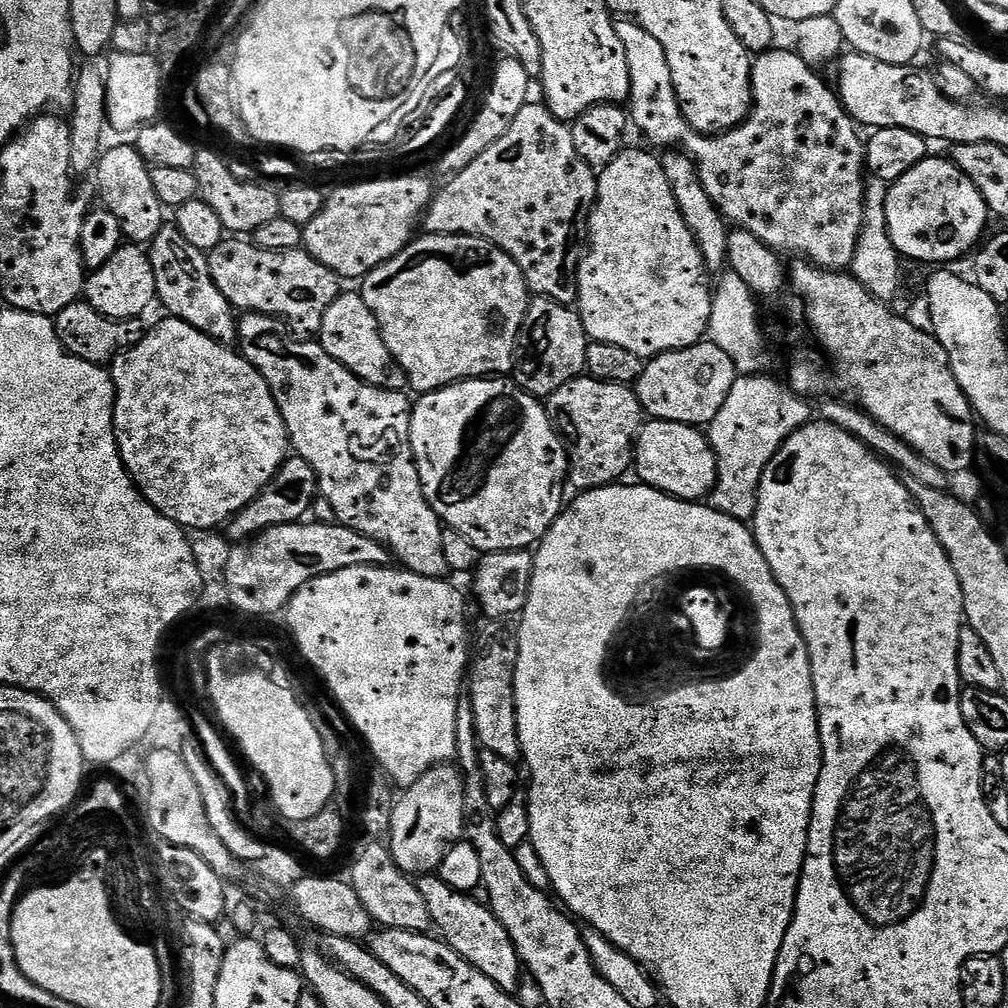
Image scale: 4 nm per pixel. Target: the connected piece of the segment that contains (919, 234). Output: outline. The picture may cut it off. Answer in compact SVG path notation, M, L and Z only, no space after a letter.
M935 154L929 155L918 162L918 166L906 170L902 178L891 181L888 189L886 226L905 261L936 264L932 266L951 265L948 264L951 260L962 259L981 243L988 220L988 204L982 194L978 194L974 182L970 182L970 178L966 178L966 174L962 174L962 170L948 158L939 160Z

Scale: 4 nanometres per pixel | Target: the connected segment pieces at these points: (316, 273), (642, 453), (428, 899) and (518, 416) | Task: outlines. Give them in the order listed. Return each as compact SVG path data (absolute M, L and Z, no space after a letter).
M225 238L218 247L207 253L207 258L208 269L218 290L230 301L233 309L244 314L261 312L266 316L275 316L276 319L283 320L297 338L312 338L319 333L322 318L326 318L326 310L330 310L330 306L340 297L342 291L341 277L300 248L289 252L271 252L255 248L244 238Z
M649 419L636 438L634 472L640 475L639 483L649 484L667 496L700 502L716 487L716 455L699 427Z
M438 874L421 876L416 880L416 885L444 943L451 946L463 960L470 962L470 966L486 974L486 978L494 981L504 992L515 993L520 984L520 972L522 976L520 956L516 953L510 934L506 934L506 926L498 922L487 903L480 901L479 904L475 895L446 886L446 882L442 882Z
M481 378L478 380L461 380L458 384L450 384L447 388L440 388L437 392L423 393L413 403L412 421L410 422L410 442L412 453L416 459L416 469L422 482L424 496L430 506L440 515L441 521L447 527L458 530L465 538L470 538L474 546L481 552L505 552L506 550L528 550L539 544L542 537L550 530L550 526L559 518L566 507L564 488L568 484L568 450L552 419L548 416L548 409L537 397L519 388L508 378Z

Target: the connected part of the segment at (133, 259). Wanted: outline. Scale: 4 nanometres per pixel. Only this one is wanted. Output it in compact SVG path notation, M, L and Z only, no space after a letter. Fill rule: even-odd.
M121 243L120 248L106 262L106 266L95 269L84 281L83 299L88 305L111 320L141 319L147 307L157 303L154 266L150 266L147 251L141 245Z

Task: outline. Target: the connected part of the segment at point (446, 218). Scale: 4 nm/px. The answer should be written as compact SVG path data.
M529 102L524 105L522 110L518 110L514 122L510 122L506 134L502 134L502 138L498 138L498 142L494 142L494 146L482 150L482 154L478 154L478 158L474 158L474 162L470 162L470 166L466 166L461 172L455 173L449 179L452 181L441 192L439 189L433 195L432 202L422 217L422 228L424 228L425 233L442 236L481 236L482 239L488 240L496 247L501 248L506 254L510 254L510 258L514 258L518 270L522 270L522 274L526 278L529 293L545 300L557 300L560 304L572 306L576 303L576 286L574 283L576 271L580 269L582 253L585 251L588 238L588 219L593 206L596 205L597 179L598 176L594 169L580 157L578 150L574 150L571 127L565 121L559 120L543 103Z

